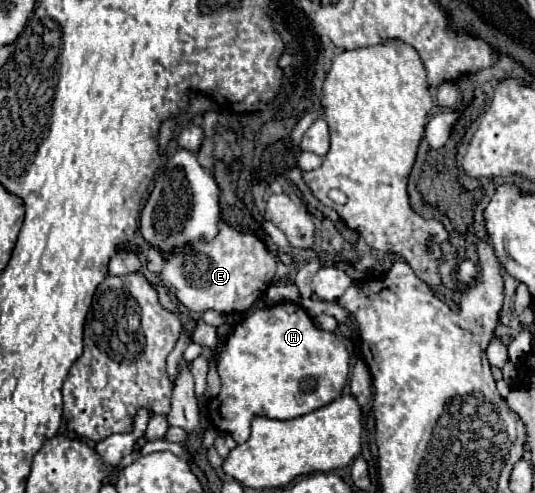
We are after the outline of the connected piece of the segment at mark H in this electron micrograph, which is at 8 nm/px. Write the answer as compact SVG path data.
M298 303L256 309L228 337L218 357L220 393L209 402L212 421L238 445L250 437L254 417L294 419L334 401L346 385L350 355L342 339L322 331Z

